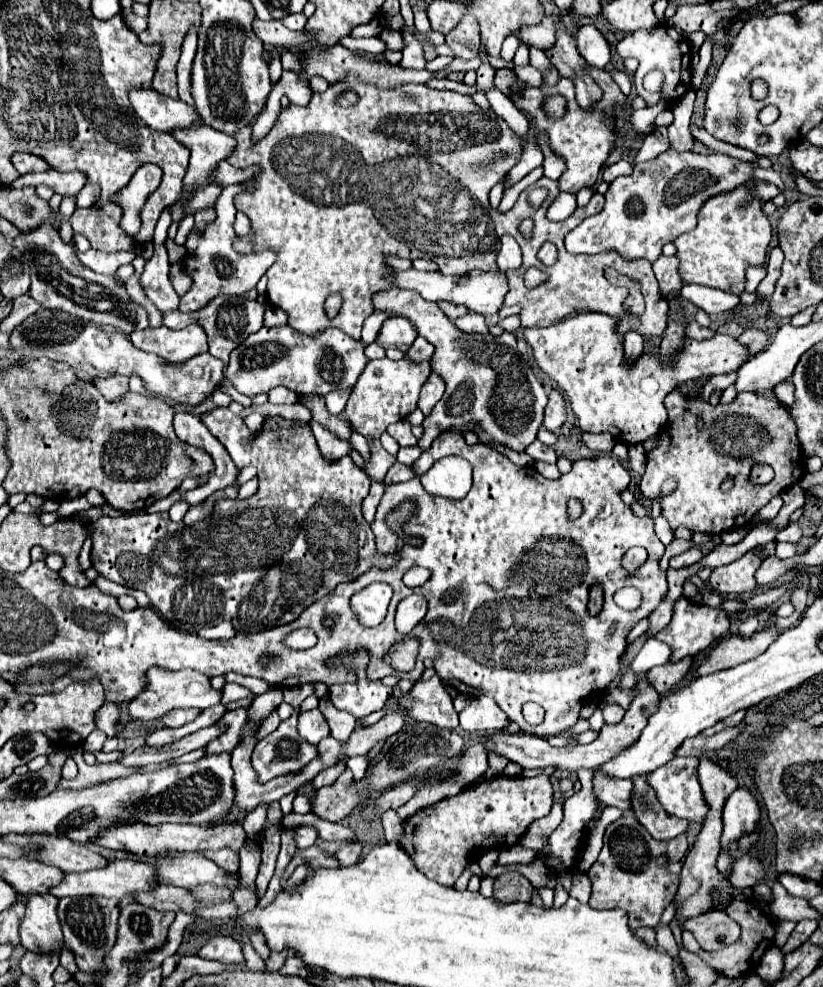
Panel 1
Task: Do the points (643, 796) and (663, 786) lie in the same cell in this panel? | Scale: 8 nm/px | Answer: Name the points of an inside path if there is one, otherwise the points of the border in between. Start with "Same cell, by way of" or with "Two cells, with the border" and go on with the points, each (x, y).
Two cells, with the border (647, 775), (647, 785), (654, 789), (659, 805), (662, 805), (662, 808), (668, 814), (683, 818), (690, 824)

